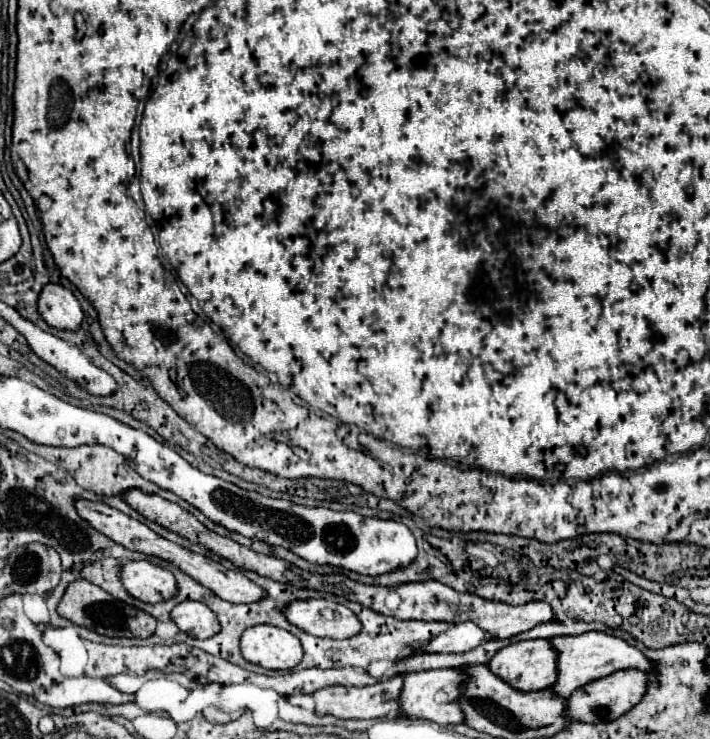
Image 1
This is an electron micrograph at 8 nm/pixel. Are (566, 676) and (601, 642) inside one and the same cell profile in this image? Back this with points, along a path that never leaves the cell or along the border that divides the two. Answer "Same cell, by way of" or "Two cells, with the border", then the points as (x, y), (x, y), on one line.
Same cell, by way of (575, 653)

